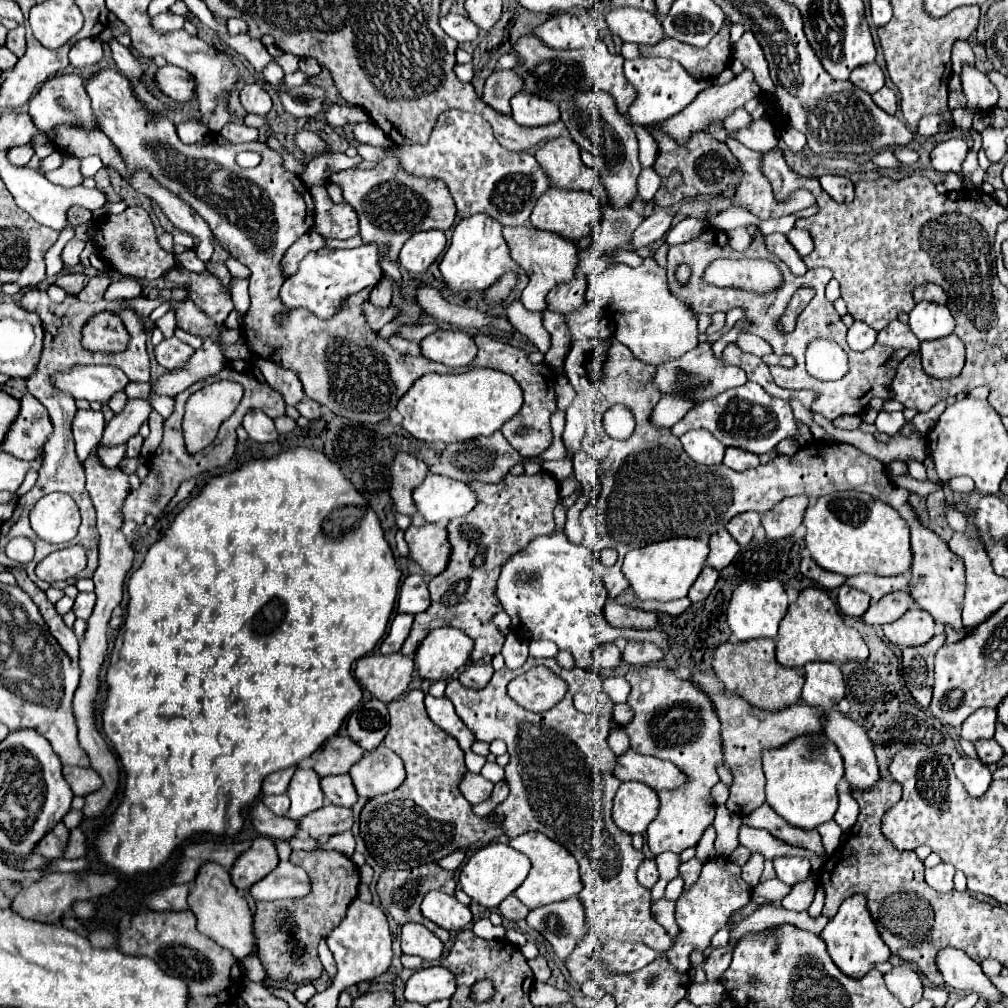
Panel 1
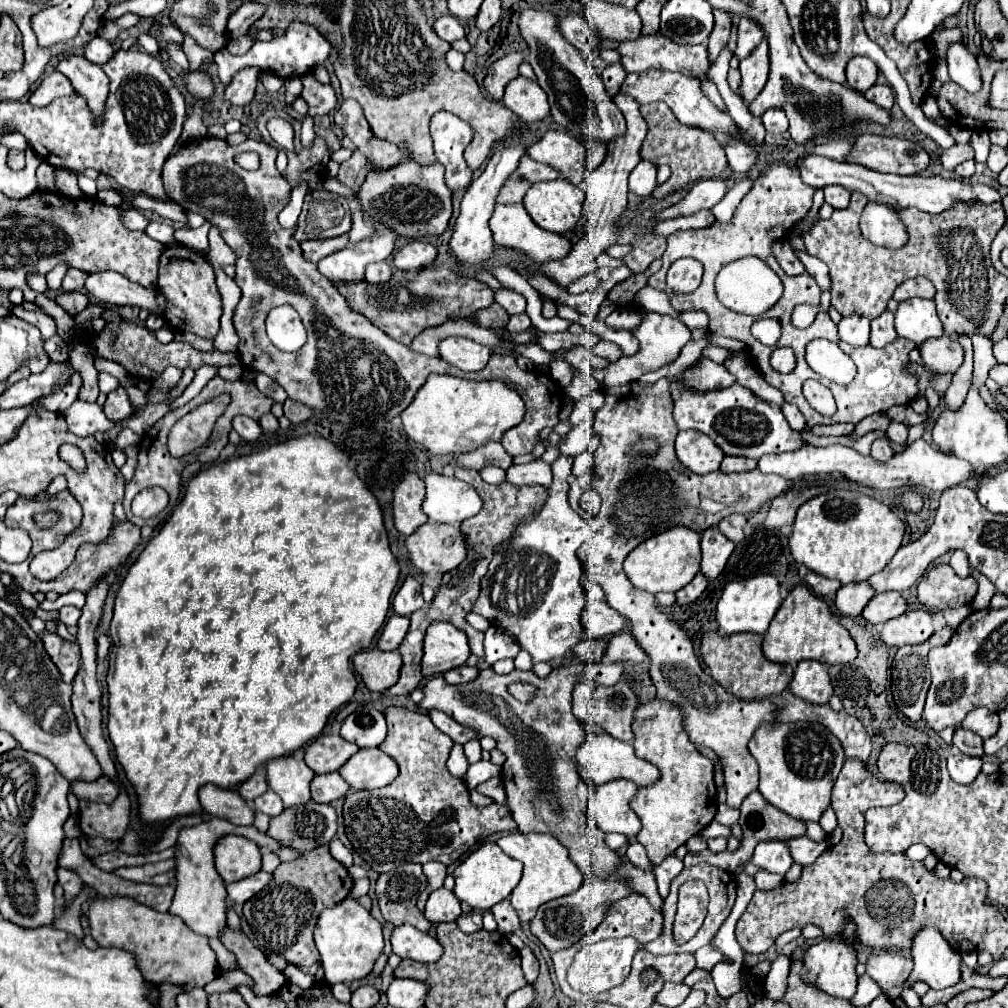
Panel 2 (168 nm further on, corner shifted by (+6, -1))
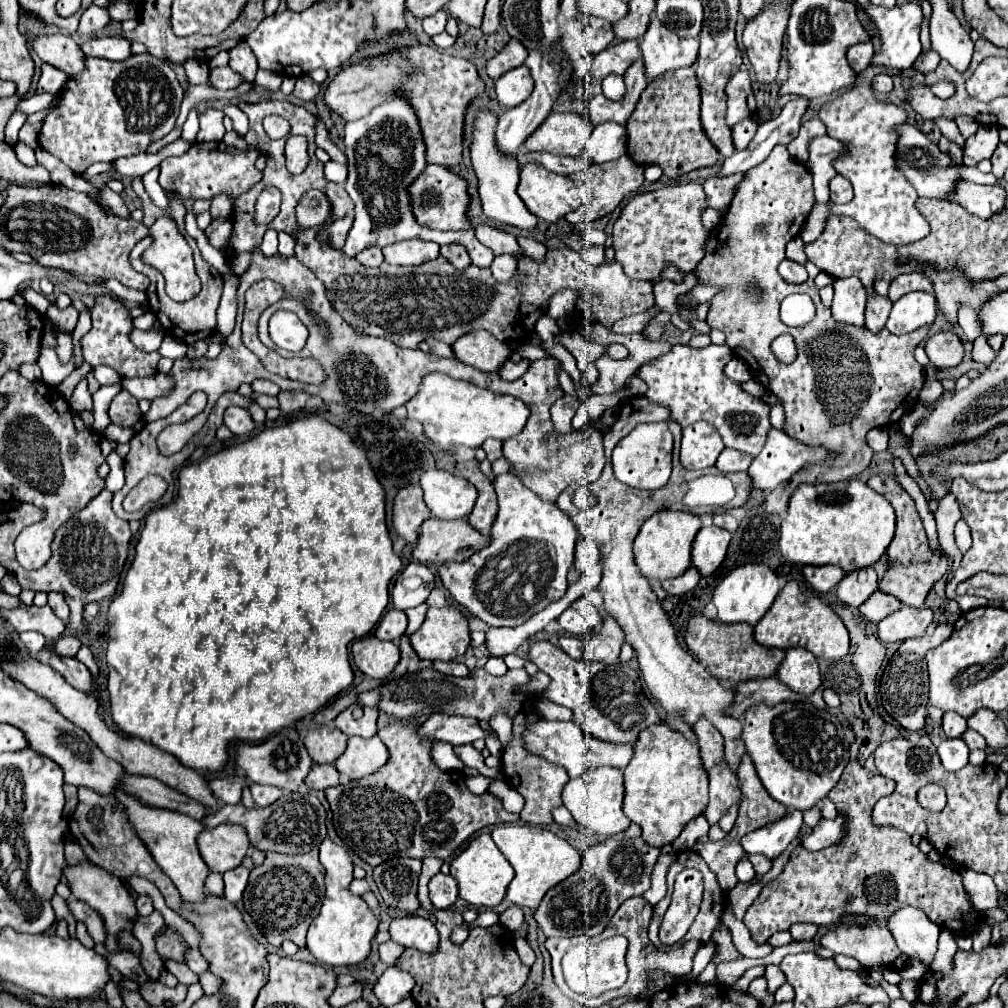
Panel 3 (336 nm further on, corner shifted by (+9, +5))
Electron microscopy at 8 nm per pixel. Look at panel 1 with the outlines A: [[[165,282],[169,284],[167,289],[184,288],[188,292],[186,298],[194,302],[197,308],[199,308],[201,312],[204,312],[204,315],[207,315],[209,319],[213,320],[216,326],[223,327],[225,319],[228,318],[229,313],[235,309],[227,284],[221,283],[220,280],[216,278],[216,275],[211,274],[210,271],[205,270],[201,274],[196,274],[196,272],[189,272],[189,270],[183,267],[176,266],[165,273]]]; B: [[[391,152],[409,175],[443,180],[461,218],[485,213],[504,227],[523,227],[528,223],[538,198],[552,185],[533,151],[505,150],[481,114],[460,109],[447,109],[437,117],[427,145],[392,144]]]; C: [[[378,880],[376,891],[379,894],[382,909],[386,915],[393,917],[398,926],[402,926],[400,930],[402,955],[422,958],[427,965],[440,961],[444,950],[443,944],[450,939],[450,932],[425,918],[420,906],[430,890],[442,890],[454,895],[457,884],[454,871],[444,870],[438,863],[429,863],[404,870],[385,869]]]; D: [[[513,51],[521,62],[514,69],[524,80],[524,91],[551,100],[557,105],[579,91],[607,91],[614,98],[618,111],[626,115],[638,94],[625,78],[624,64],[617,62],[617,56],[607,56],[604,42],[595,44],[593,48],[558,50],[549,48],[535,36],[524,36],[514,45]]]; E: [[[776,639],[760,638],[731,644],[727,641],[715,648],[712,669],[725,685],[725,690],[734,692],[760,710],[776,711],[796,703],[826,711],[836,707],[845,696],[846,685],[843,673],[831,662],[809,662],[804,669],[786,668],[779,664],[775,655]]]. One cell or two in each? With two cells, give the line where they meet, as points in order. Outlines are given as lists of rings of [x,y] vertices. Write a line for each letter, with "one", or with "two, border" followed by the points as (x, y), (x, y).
A: one
B: one
C: two, border (402, 927), (408, 921), (417, 921), (425, 925), (443, 943)
D: one
E: two, border (804, 669), (803, 685), (801, 701)

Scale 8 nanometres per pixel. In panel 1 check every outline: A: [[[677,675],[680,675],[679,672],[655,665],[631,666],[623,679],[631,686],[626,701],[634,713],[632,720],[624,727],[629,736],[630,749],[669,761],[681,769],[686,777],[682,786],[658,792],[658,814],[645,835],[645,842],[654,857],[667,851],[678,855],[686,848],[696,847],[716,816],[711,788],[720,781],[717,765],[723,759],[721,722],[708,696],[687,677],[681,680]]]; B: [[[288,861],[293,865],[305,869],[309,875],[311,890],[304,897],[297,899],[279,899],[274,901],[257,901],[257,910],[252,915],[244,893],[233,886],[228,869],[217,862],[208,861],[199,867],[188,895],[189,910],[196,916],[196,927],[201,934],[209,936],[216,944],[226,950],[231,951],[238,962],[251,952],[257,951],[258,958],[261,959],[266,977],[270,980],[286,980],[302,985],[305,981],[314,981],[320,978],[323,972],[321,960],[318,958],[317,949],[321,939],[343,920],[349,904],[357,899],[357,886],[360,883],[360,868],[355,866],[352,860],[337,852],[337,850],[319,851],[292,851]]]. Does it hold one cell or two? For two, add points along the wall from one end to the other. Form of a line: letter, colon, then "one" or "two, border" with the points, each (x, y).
A: one
B: two, border (253, 915), (253, 933), (255, 950)

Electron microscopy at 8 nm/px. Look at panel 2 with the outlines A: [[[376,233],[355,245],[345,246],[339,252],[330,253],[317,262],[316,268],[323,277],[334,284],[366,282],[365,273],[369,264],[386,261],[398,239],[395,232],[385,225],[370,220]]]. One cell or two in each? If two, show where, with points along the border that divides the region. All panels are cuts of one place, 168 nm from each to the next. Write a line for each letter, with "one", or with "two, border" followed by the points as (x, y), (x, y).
A: one

